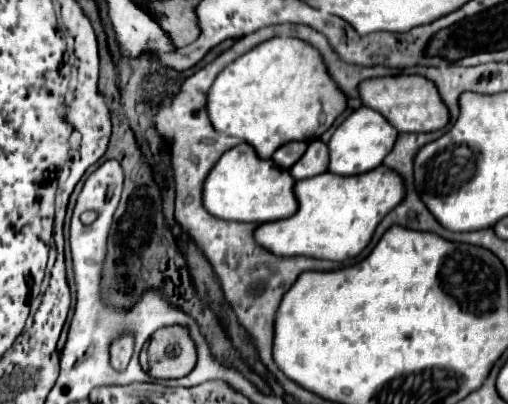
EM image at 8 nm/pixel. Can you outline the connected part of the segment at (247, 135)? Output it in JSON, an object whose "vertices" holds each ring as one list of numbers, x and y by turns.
{"vertices":[[272,37,216,77,208,93,208,115,216,131,244,139,268,159,284,143,318,139,346,109,346,101,314,45,298,37]]}

